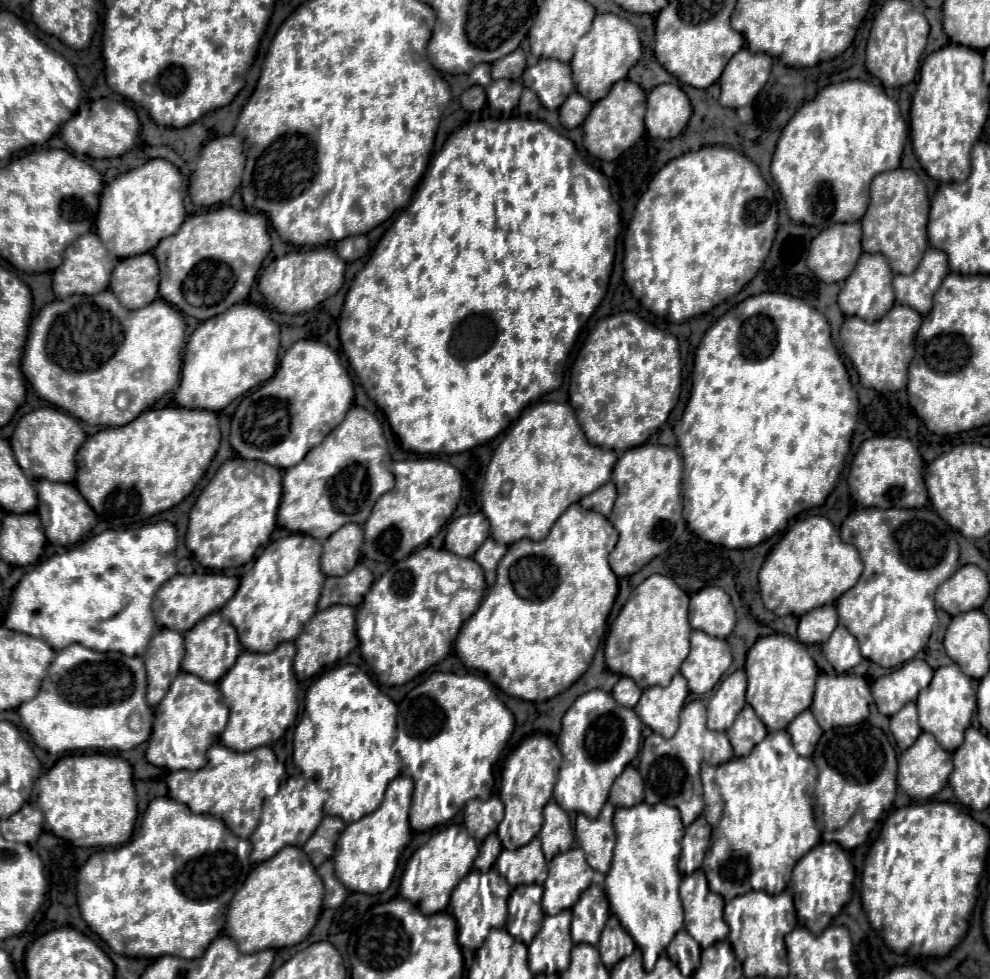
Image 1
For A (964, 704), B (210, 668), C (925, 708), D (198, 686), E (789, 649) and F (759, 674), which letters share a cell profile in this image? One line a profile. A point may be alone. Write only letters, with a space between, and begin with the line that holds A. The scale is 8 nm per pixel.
A C
B
D
E F

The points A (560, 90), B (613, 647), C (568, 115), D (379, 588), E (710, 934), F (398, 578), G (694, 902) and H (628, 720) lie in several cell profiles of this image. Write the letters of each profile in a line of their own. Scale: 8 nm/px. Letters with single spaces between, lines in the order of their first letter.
A
B
C
D F
E G
H

